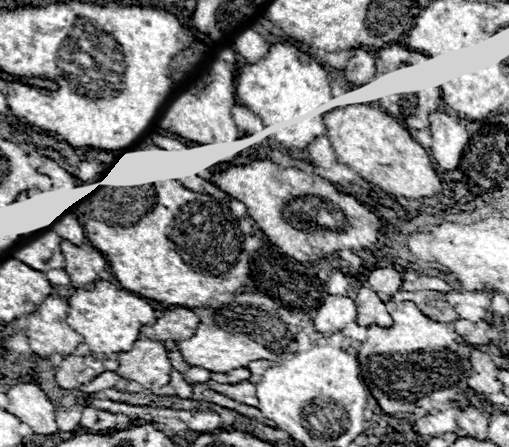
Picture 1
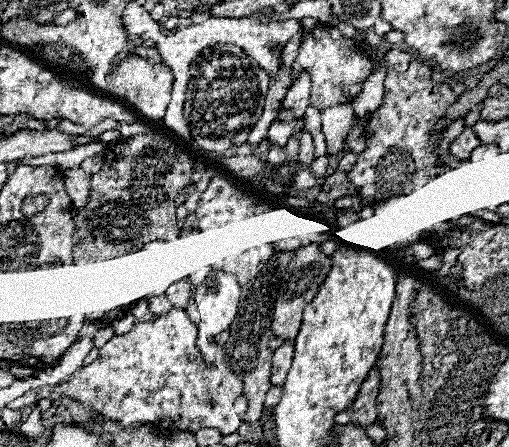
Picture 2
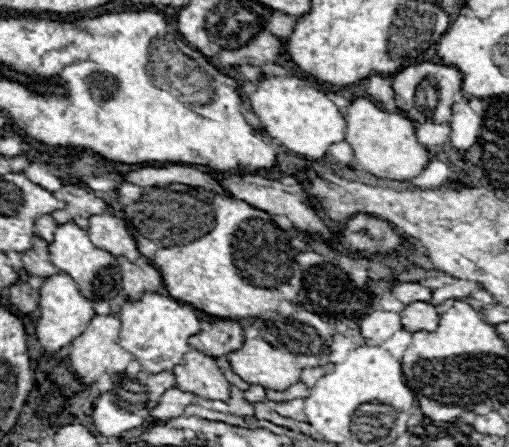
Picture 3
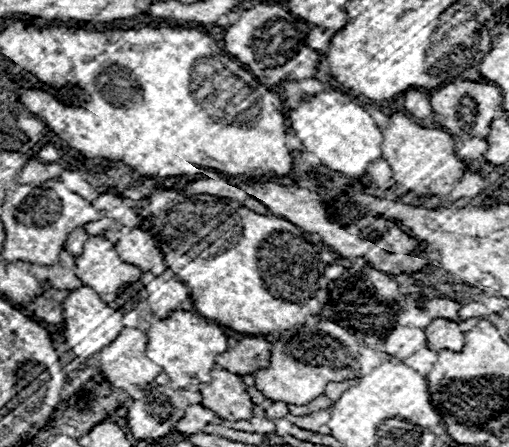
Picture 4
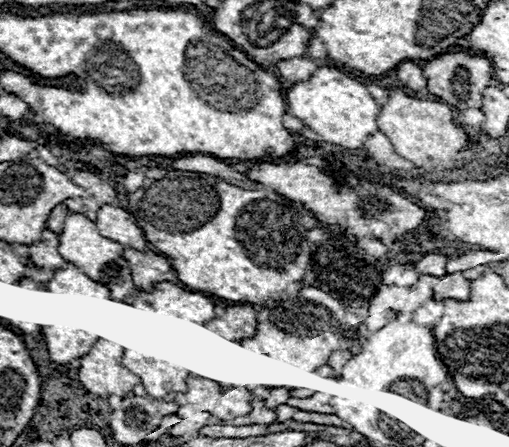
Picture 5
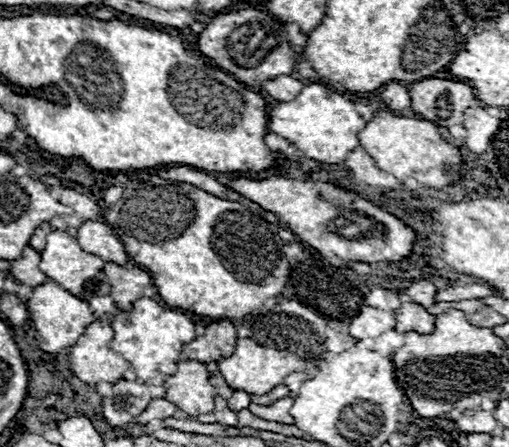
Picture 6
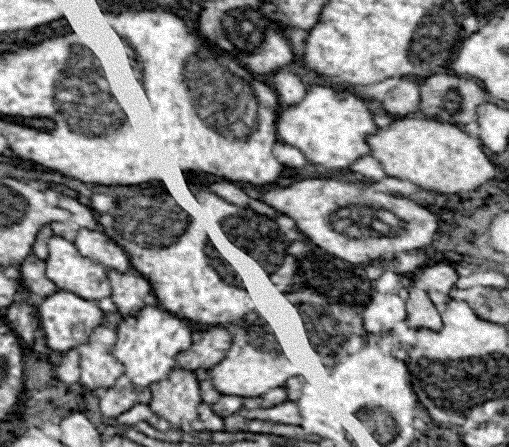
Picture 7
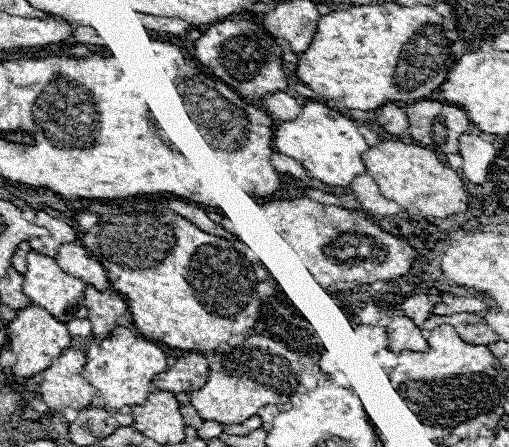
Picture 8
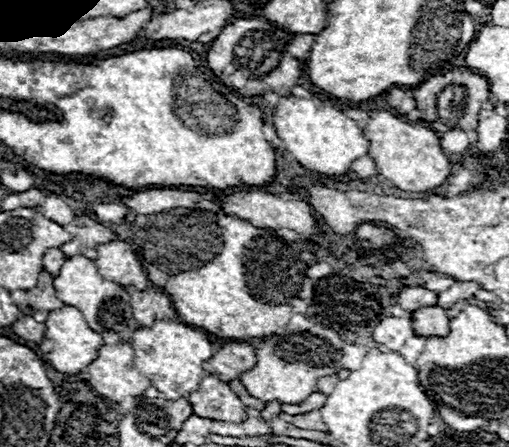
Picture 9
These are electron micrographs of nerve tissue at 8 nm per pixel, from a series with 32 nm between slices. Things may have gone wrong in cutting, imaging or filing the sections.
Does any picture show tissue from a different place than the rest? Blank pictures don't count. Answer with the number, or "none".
2

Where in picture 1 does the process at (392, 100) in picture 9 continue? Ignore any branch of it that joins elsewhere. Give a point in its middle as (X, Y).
(360, 69)

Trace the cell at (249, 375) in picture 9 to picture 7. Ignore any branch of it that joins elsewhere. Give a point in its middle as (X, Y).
(246, 371)

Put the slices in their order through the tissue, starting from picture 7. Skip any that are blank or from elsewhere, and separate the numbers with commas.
7, 1, 8, 6, 5, 4, 3, 9

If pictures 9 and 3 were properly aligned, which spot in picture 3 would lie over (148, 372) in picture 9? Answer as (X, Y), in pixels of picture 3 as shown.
(131, 344)

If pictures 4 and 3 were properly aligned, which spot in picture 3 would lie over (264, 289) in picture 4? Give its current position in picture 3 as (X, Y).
(235, 274)

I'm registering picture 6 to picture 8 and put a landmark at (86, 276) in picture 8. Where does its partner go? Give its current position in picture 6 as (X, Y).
(105, 253)

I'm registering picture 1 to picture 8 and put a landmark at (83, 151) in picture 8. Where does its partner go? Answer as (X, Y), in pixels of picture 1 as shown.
(102, 97)

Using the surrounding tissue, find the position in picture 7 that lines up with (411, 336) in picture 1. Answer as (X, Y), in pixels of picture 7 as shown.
(461, 341)

